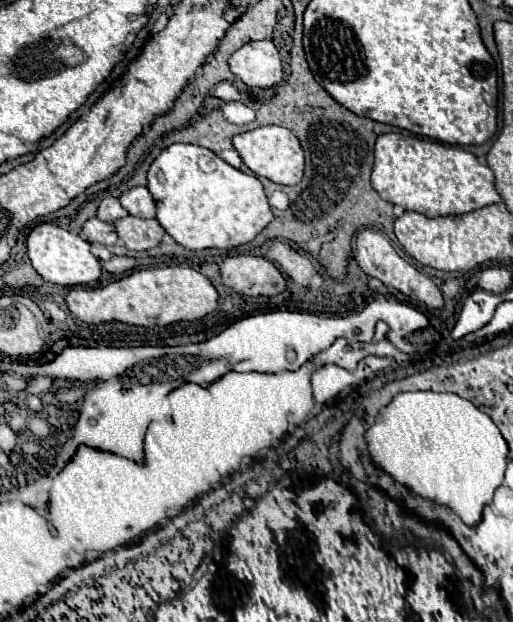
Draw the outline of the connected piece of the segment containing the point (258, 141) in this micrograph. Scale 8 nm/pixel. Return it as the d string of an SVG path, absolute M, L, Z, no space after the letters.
M266 125L266 127L256 127L252 131L240 133L232 139L236 151L240 153L242 161L246 163L246 167L260 177L266 177L274 183L280 185L296 185L302 175L304 175L304 151L300 147L298 137L280 125Z

